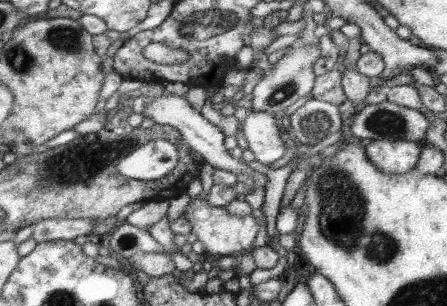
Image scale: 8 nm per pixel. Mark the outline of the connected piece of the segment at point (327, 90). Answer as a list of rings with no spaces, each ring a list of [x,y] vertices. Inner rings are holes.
[[[337,69],[328,71],[327,73],[316,77],[314,87],[311,91],[313,99],[335,104],[341,112],[342,118],[347,119],[355,115],[358,110],[352,104],[345,91],[343,91],[342,75]]]

